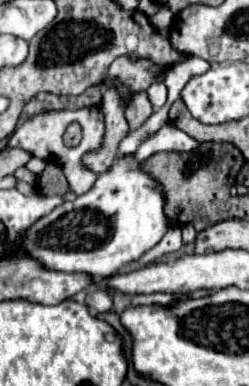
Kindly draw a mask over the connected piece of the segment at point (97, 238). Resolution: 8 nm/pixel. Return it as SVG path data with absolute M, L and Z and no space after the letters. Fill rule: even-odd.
M120 157L110 171L100 173L94 187L72 203L62 203L44 219L34 223L22 239L22 249L36 255L46 267L66 273L92 273L108 277L116 269L138 261L148 249L156 247L168 221L160 185L140 169L134 157Z

